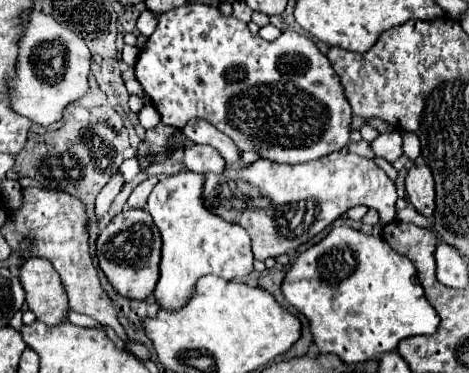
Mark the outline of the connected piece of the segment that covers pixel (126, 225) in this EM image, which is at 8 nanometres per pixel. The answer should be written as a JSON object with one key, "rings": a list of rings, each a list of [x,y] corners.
{"rings":[[[126,209],[118,213],[98,235],[96,239],[96,257],[100,269],[104,271],[110,285],[128,299],[144,301],[152,295],[158,281],[158,263],[160,263],[160,233],[150,219],[150,213],[144,209]]]}

